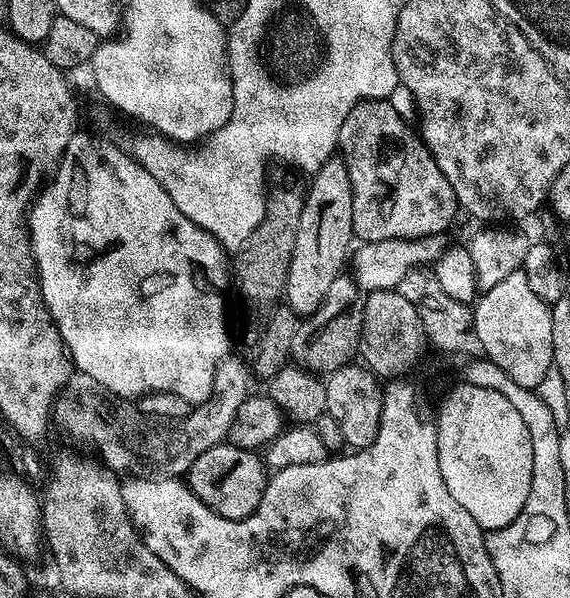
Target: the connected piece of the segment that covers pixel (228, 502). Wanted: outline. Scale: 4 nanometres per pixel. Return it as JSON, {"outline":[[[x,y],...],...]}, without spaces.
{"outline":[[[230,443],[213,446],[191,464],[185,474],[187,486],[217,515],[222,517],[248,517],[257,511],[261,495],[269,480],[269,470],[258,452],[242,449]]]}

